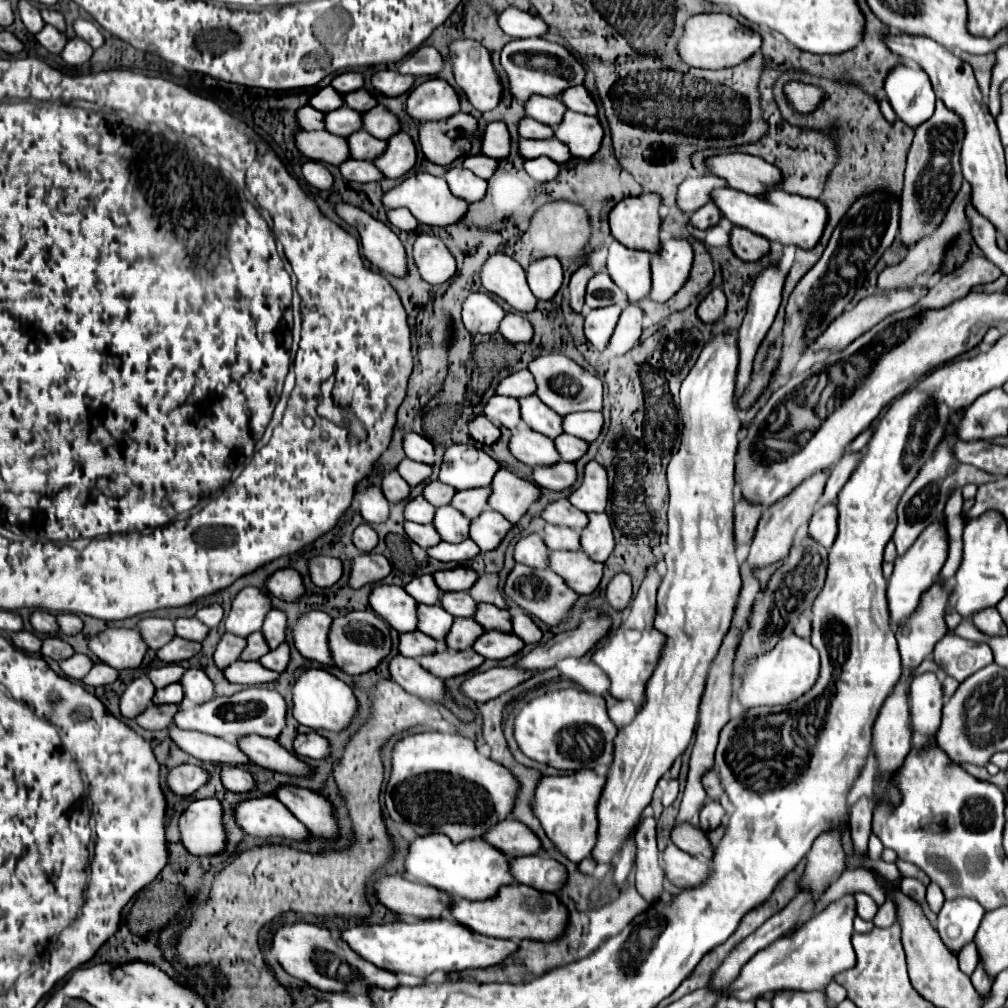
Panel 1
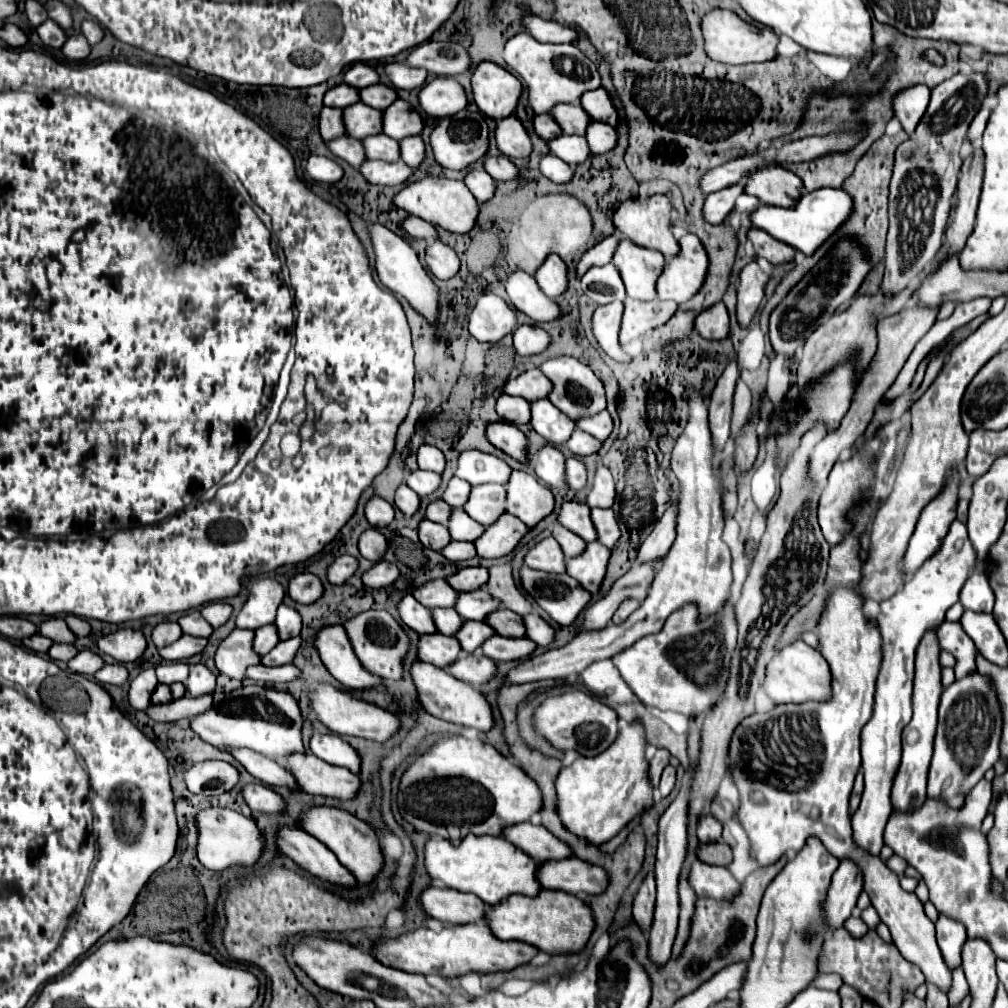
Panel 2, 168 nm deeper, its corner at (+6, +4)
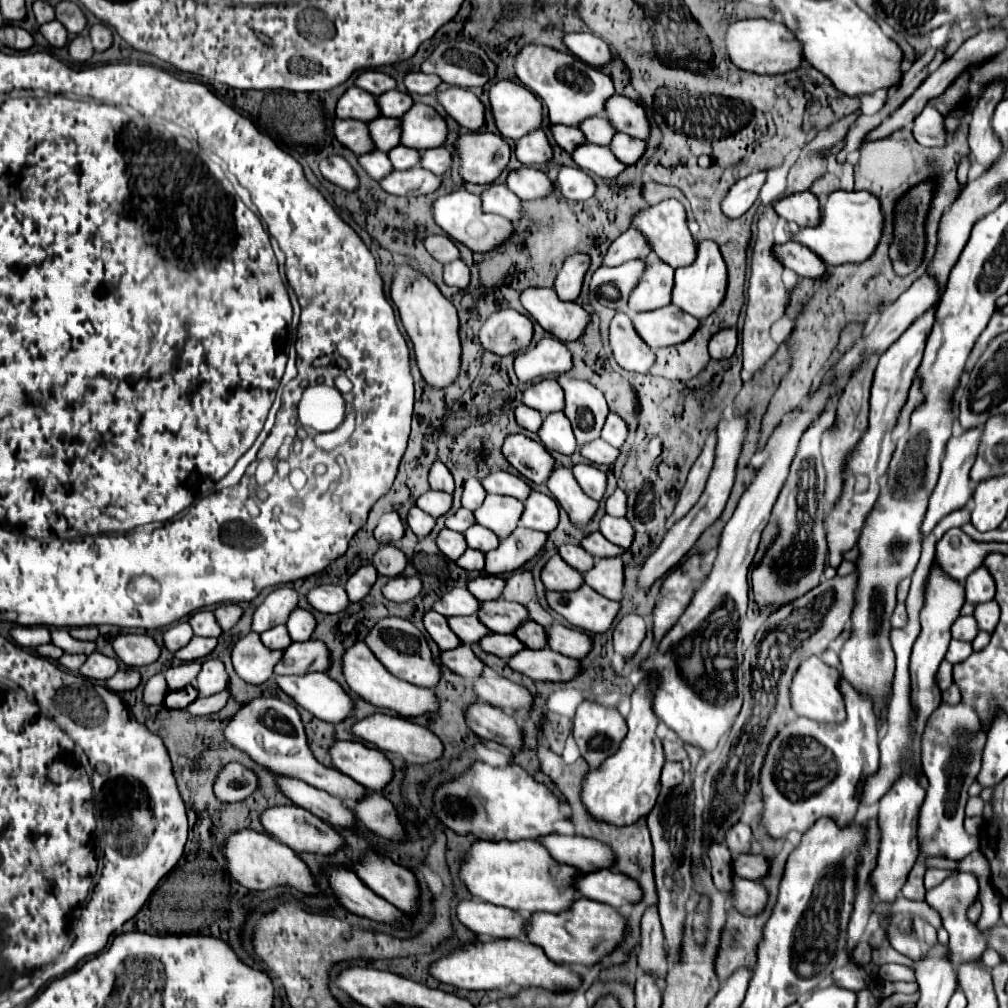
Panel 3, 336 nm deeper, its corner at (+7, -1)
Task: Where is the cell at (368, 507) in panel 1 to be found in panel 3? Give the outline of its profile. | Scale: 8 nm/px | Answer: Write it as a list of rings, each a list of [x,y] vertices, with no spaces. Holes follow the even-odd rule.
[[[385,513],[381,515],[377,527],[375,527],[375,539],[379,543],[393,543],[403,537],[403,523],[397,513]]]

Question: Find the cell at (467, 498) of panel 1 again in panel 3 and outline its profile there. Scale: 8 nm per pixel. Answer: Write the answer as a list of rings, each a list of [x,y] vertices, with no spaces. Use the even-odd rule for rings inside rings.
[[[487,495],[483,505],[473,511],[475,521],[491,529],[497,537],[507,537],[517,527],[521,513],[523,503],[515,497],[503,497],[503,495]]]

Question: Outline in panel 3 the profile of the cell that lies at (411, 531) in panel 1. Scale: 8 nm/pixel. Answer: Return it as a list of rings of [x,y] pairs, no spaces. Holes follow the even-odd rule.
[[[441,529],[441,533],[437,535],[435,539],[439,551],[449,557],[451,561],[455,561],[457,557],[461,557],[461,553],[467,549],[467,543],[465,543],[465,537],[457,531],[451,531],[451,529]]]

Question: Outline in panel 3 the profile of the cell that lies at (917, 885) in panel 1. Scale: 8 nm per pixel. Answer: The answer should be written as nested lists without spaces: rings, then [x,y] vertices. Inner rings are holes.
[[[963,701],[957,705],[941,703],[937,711],[931,715],[923,735],[923,773],[929,781],[929,787],[919,811],[921,855],[901,889],[903,897],[915,901],[925,899],[923,861],[927,855],[945,855],[949,859],[963,859],[967,853],[979,847],[977,837],[969,837],[963,831],[963,819],[965,819],[965,805],[969,799],[969,787],[977,781],[977,773],[981,769],[985,741],[987,741],[987,731],[979,713],[975,713],[975,709],[965,705]]]

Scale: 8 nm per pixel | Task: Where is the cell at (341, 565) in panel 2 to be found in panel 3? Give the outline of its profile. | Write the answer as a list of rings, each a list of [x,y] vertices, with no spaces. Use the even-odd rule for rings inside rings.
[[[361,565],[361,569],[357,569],[345,583],[345,591],[349,595],[349,601],[361,601],[369,593],[375,579],[377,579],[375,567],[373,565]]]

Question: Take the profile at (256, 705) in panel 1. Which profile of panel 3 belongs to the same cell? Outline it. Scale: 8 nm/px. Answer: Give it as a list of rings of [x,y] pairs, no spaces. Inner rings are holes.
[[[255,697],[249,703],[245,703],[227,723],[223,729],[223,737],[229,745],[233,745],[235,749],[247,753],[251,757],[253,763],[261,765],[263,769],[275,773],[275,775],[287,775],[287,777],[295,777],[301,779],[317,789],[323,789],[327,793],[331,793],[333,797],[343,799],[345,803],[353,803],[357,799],[361,799],[367,791],[363,785],[359,785],[357,781],[353,781],[351,777],[339,773],[333,767],[325,767],[321,765],[307,743],[307,735],[305,735],[305,727],[301,723],[301,715],[295,709],[295,705],[289,705],[277,697]]]

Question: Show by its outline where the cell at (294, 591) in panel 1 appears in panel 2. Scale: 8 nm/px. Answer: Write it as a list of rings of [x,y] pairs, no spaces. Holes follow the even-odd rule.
[[[304,572],[304,574],[296,574],[294,578],[290,578],[288,594],[292,596],[294,602],[314,604],[318,598],[322,598],[324,586],[322,586],[320,578],[316,578],[314,574]]]

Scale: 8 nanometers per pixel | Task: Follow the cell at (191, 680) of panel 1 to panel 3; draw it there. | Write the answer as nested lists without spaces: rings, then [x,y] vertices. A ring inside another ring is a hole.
[[[209,659],[203,663],[197,679],[195,689],[199,691],[199,697],[209,697],[213,693],[219,693],[227,687],[227,673],[219,659]]]

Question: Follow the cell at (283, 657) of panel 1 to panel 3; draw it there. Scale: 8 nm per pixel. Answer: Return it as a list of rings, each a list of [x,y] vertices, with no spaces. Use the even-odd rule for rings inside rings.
[[[309,639],[301,643],[291,643],[281,661],[275,665],[275,675],[303,675],[309,671],[325,671],[329,667],[329,649],[325,643]]]

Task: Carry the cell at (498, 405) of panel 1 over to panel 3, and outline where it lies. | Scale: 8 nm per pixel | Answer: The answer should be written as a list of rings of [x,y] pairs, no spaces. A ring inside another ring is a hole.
[[[521,403],[521,405],[517,405],[517,409],[515,409],[515,419],[517,419],[517,423],[519,423],[523,429],[537,433],[537,429],[541,427],[543,415],[541,415],[539,411],[535,411],[535,409],[531,409],[531,407],[527,407],[527,405]]]

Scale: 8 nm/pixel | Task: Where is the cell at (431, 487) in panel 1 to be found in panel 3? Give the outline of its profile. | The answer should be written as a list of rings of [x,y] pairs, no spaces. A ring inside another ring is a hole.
[[[469,479],[469,481],[465,481],[465,485],[463,485],[463,495],[461,495],[461,505],[465,507],[465,509],[477,509],[481,503],[483,503],[483,487],[481,487],[481,483],[477,481],[477,479]]]

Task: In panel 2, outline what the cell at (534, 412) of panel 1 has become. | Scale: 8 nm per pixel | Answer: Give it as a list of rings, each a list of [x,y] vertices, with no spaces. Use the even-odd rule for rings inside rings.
[[[542,398],[532,402],[532,428],[554,446],[564,446],[576,430],[574,420],[560,412],[550,400]]]

